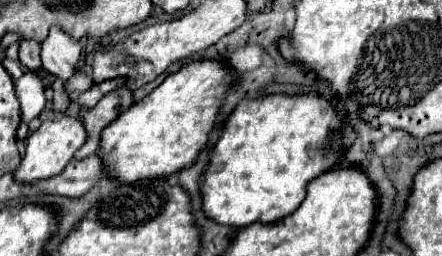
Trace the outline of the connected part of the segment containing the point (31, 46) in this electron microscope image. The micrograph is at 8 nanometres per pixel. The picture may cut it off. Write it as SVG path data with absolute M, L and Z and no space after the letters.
M20 41L20 65L28 71L38 71L40 63L40 43L34 41Z

